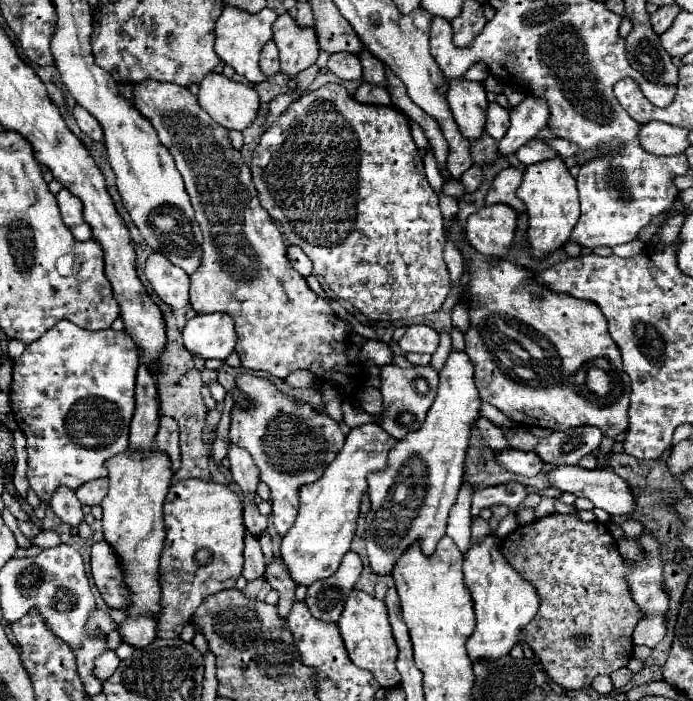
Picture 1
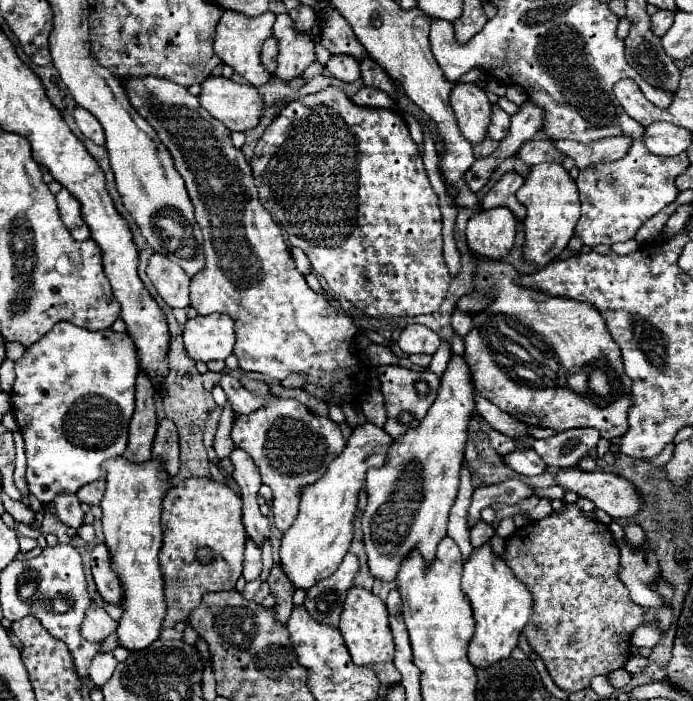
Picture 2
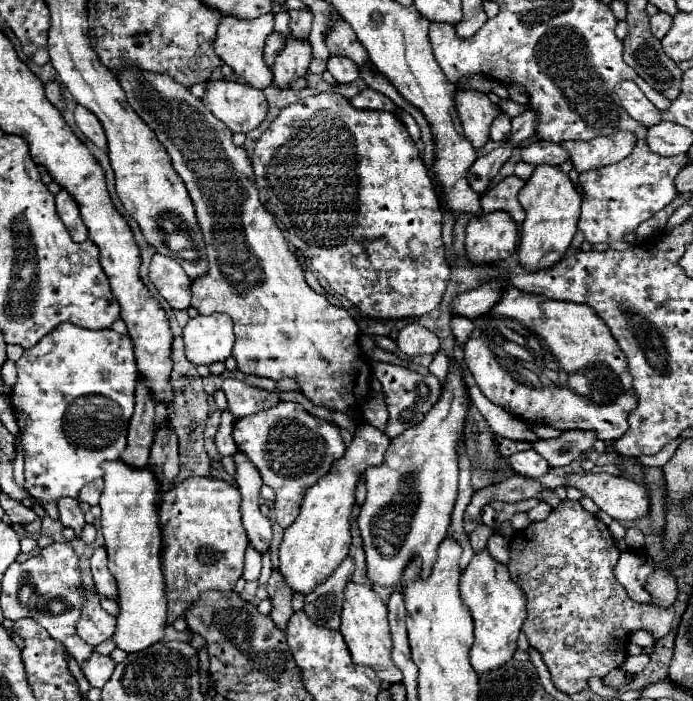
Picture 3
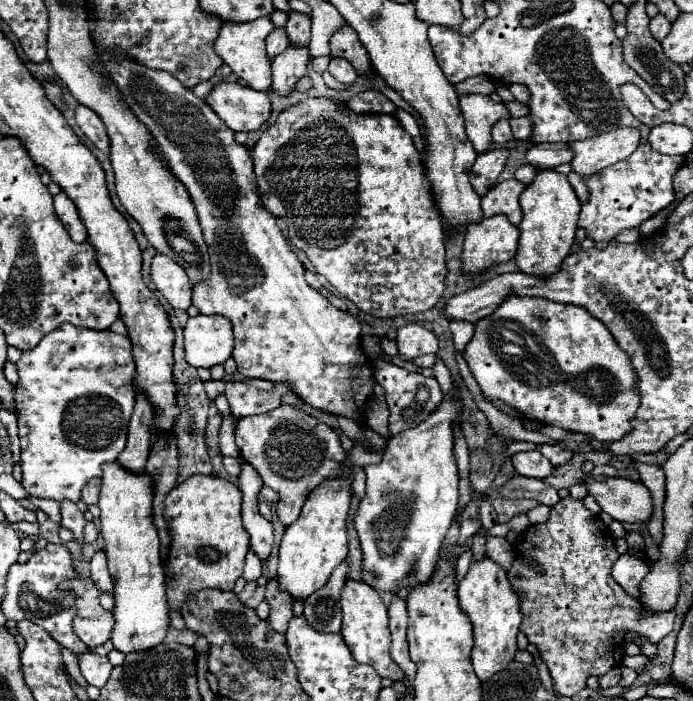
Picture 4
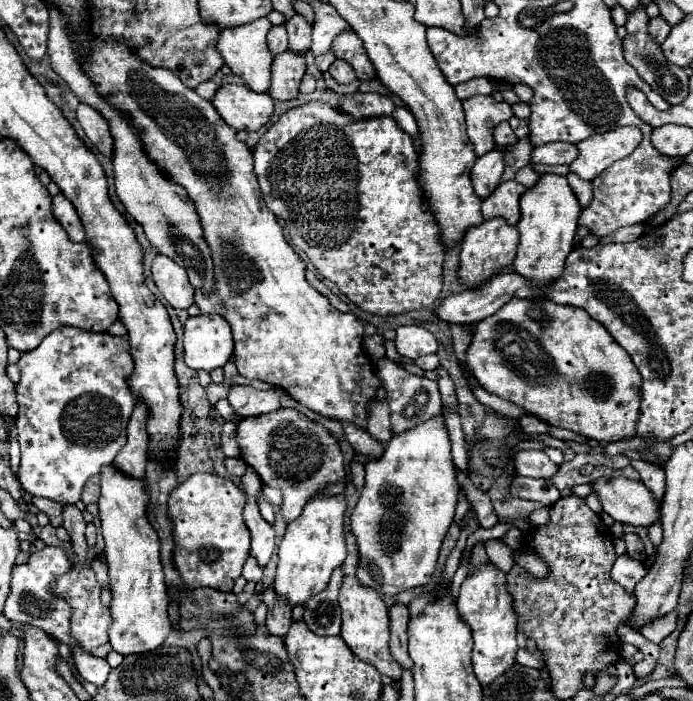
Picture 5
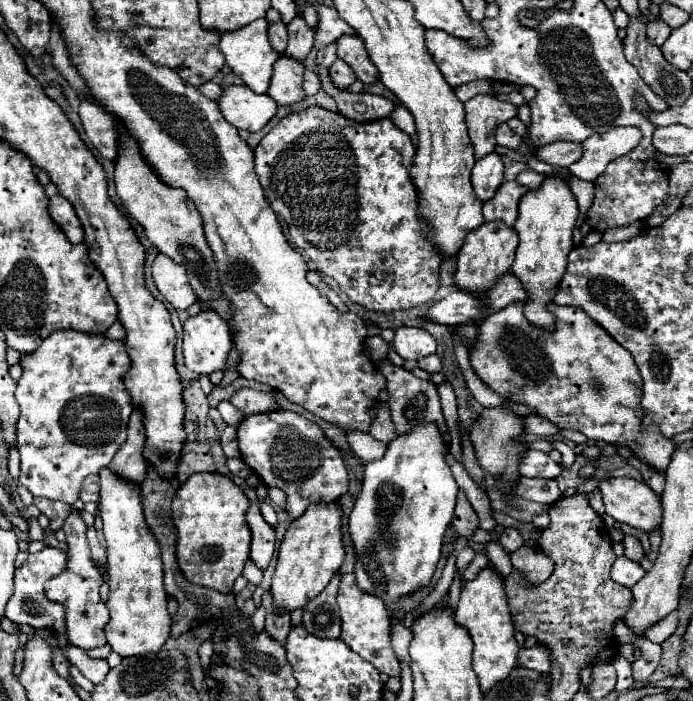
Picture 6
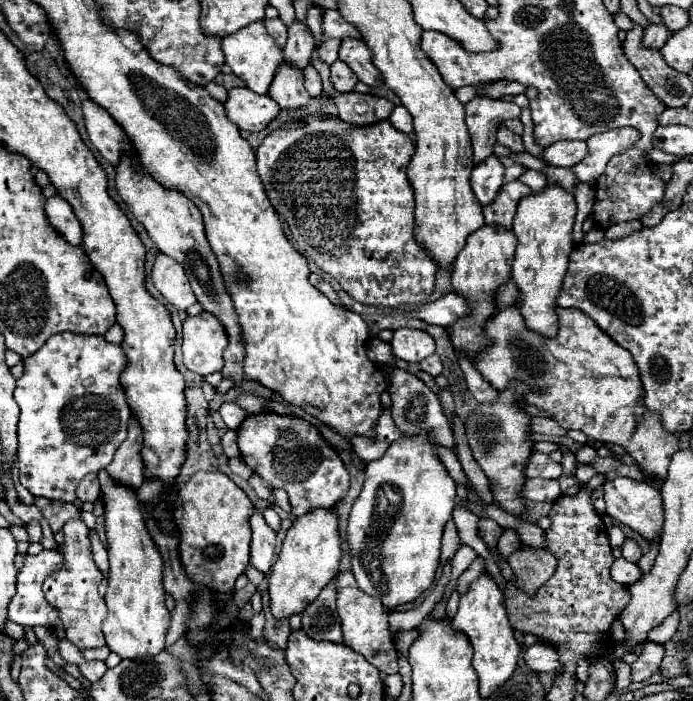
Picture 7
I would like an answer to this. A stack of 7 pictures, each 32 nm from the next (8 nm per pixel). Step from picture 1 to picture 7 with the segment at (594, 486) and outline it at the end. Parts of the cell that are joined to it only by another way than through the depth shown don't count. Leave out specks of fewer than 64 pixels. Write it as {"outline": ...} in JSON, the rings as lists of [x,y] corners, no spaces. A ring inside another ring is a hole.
{"outline":[[[632,478],[606,480],[602,484],[602,488],[604,488],[604,502],[606,502],[606,514],[608,516],[612,516],[618,522],[624,522],[632,530],[646,536],[650,542],[662,534],[664,510],[662,510],[662,496],[658,490],[654,490],[646,482],[636,482]]]}

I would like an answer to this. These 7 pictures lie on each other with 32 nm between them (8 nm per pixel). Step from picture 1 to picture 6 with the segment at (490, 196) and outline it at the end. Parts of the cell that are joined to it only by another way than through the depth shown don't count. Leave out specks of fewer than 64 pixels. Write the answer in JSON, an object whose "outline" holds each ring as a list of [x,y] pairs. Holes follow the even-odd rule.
{"outline":[[[502,182],[496,194],[482,206],[484,220],[504,220],[508,226],[514,226],[518,218],[518,202],[526,192],[528,188],[518,182]]]}

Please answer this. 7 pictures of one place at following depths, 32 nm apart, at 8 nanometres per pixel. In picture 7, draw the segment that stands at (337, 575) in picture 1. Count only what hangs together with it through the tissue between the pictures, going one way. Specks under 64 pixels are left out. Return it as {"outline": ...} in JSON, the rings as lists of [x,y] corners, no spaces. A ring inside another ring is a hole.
{"outline":[[[332,580],[318,598],[302,612],[302,628],[314,640],[342,642],[340,616],[336,612],[336,580]]]}

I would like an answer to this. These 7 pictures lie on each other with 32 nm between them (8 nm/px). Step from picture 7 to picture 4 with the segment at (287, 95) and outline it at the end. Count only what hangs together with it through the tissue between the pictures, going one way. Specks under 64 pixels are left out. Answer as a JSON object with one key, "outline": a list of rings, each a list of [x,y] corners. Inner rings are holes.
{"outline":[[[288,44],[288,48],[272,62],[272,90],[278,94],[292,92],[294,84],[306,74],[310,60],[308,46]]]}

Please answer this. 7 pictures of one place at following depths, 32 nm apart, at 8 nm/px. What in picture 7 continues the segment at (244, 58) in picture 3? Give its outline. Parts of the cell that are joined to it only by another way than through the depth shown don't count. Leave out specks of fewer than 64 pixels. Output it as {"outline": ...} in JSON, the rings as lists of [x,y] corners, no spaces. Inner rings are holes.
{"outline":[[[252,22],[248,28],[242,28],[240,32],[228,34],[222,38],[222,52],[226,56],[226,64],[232,68],[232,72],[244,80],[244,84],[258,92],[258,94],[266,94],[268,86],[274,78],[274,72],[278,68],[278,64],[284,60],[284,54],[280,48],[276,48],[276,44],[272,44],[272,38],[268,36],[264,22]]]}

